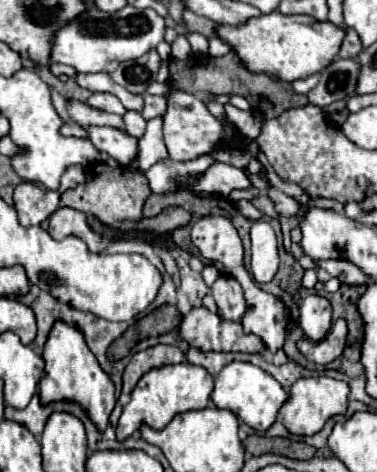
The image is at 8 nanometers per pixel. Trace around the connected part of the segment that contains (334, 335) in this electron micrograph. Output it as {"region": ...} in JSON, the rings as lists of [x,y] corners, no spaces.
{"region":[[[339,318],[339,320],[333,322],[333,328],[331,328],[327,338],[323,338],[317,344],[301,338],[297,342],[297,348],[301,350],[301,354],[307,360],[311,360],[315,364],[329,364],[343,354],[345,340],[347,340],[347,322],[343,318]]]}

